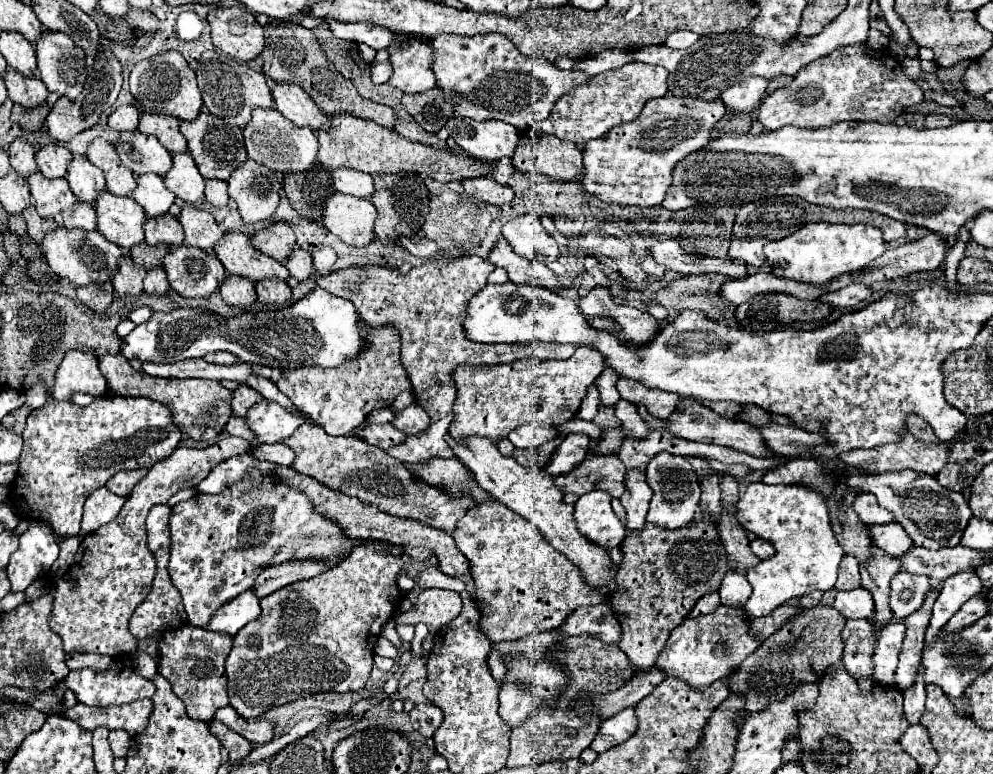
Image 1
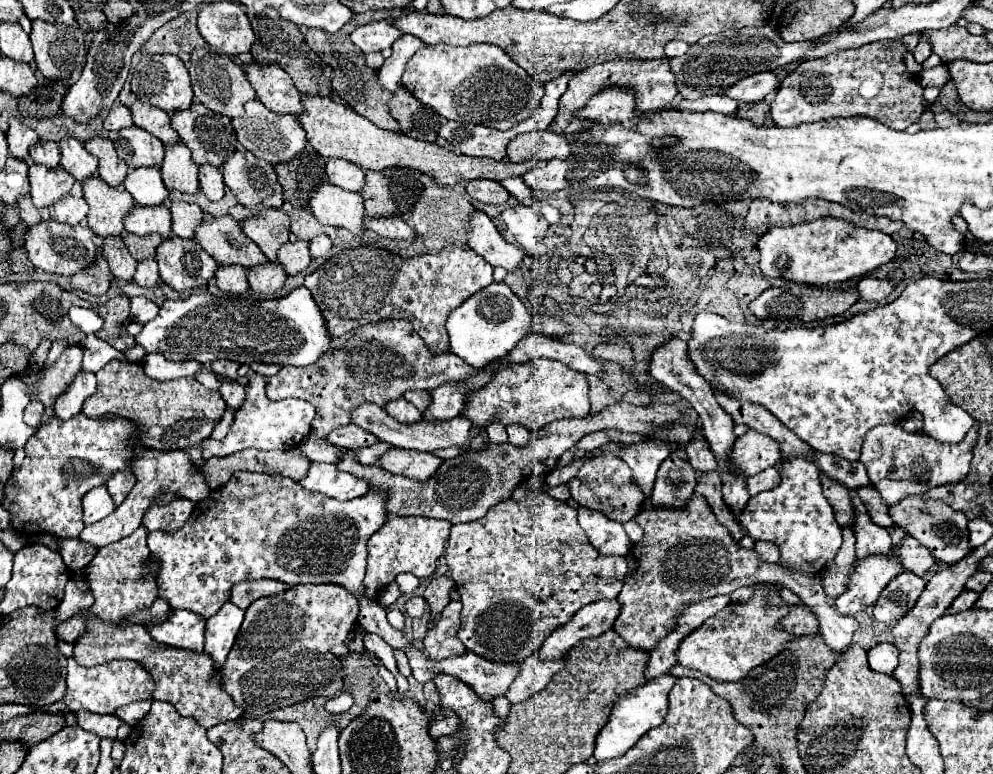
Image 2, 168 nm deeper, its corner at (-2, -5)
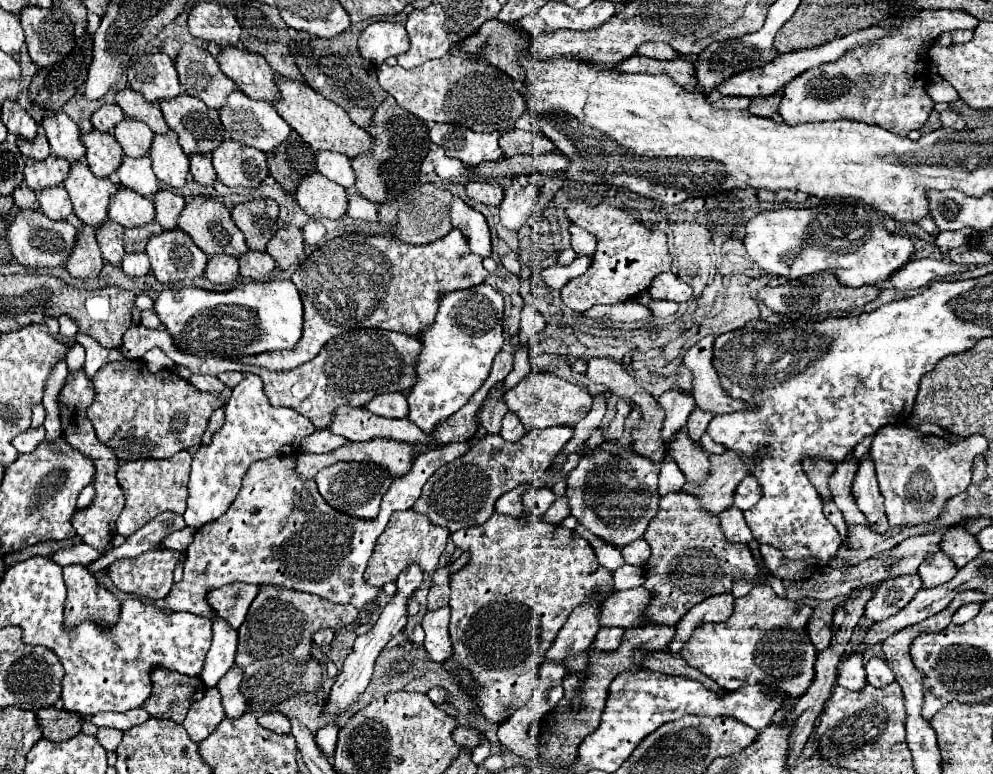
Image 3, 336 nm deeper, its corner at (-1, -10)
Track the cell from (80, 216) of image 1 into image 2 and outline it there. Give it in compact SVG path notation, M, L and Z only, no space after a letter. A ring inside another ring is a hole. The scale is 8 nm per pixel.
M74 183L70 193L52 205L52 217L60 223L68 223L68 225L84 223L86 215L88 215L88 205L84 203L80 183Z

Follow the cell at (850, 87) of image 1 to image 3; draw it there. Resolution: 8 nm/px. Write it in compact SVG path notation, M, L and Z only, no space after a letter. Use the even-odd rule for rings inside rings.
M923 10L909 18L903 28L881 38L879 44L859 46L837 62L815 66L793 78L783 88L779 114L791 126L801 122L857 120L907 136L925 124L935 104L925 92L929 82L927 52L935 44L935 38L943 30L975 30L977 26L975 16L961 10Z

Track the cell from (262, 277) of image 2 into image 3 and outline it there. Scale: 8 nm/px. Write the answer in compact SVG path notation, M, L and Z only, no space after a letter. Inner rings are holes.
M249 250L245 256L239 258L239 266L241 266L241 276L245 280L261 282L261 280L271 278L271 272L275 270L275 260L271 260L271 256L267 252Z

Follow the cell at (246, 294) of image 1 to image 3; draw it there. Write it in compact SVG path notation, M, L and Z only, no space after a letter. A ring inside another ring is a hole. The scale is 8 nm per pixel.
M213 256L209 258L205 276L211 284L235 284L239 278L239 264L233 256Z

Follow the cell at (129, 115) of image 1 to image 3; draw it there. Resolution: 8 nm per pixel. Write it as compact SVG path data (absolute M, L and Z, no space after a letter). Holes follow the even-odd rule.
M105 104L91 116L91 122L97 130L111 132L115 128L115 124L119 124L123 118L125 118L125 114L117 104Z

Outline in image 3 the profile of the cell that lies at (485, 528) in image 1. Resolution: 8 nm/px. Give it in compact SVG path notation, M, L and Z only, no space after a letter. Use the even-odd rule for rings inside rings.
M493 512L491 518L489 518L485 524L481 524L481 526L471 526L471 528L465 528L465 530L459 530L459 532L451 534L455 548L459 548L461 552L469 552L469 562L467 562L463 568L459 568L459 570L451 576L451 602L449 602L449 608L451 608L451 626L449 626L449 634L451 634L451 642L453 642L455 654L445 662L445 666L447 666L447 670L451 670L451 668L455 668L455 666L461 664L463 668L467 668L467 670L473 674L475 682L481 686L481 690L477 692L479 710L481 710L481 714L483 714L489 722L493 722L493 724L505 722L515 710L519 710L521 706L527 704L527 700L531 698L531 692L533 692L533 688L535 688L535 680L539 678L539 664L543 662L543 654L545 654L545 650L551 646L551 640L555 640L559 628L563 628L563 624L567 622L569 614L571 614L579 604L585 604L587 600L591 602L593 590L599 590L603 596L613 590L613 574L607 572L607 568L603 568L603 566L597 562L595 552L593 552L593 548L589 546L587 540L583 540L575 530L569 530L569 528L565 528L565 526L561 526L561 524L543 522L541 516L535 516L533 520L529 520L529 518L531 518L529 512L525 512L525 514L519 516L519 518Z

